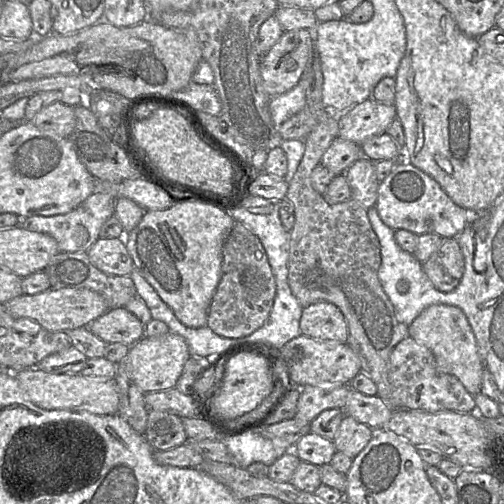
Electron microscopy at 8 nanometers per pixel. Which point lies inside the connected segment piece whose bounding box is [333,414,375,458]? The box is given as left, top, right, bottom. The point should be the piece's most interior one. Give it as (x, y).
(352, 437)

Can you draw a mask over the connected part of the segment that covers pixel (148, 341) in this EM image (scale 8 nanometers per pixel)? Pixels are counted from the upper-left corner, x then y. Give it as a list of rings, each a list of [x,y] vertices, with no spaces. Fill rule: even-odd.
[[[173,332],[157,337],[144,336],[130,347],[128,353],[132,364],[132,378],[145,394],[176,388],[184,366],[190,357],[186,340]]]

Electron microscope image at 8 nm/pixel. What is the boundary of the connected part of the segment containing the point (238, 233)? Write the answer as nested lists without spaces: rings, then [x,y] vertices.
[[[235,221],[223,245],[222,275],[209,307],[207,326],[222,337],[247,337],[269,318],[276,292],[275,277],[262,243],[245,224]]]

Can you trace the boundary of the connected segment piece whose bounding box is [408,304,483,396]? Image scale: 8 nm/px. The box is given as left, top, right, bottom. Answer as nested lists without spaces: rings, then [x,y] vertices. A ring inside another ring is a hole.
[[[444,304],[429,306],[408,330],[410,337],[432,352],[440,372],[457,377],[471,395],[481,393],[483,370],[477,342],[468,319],[460,308]]]

